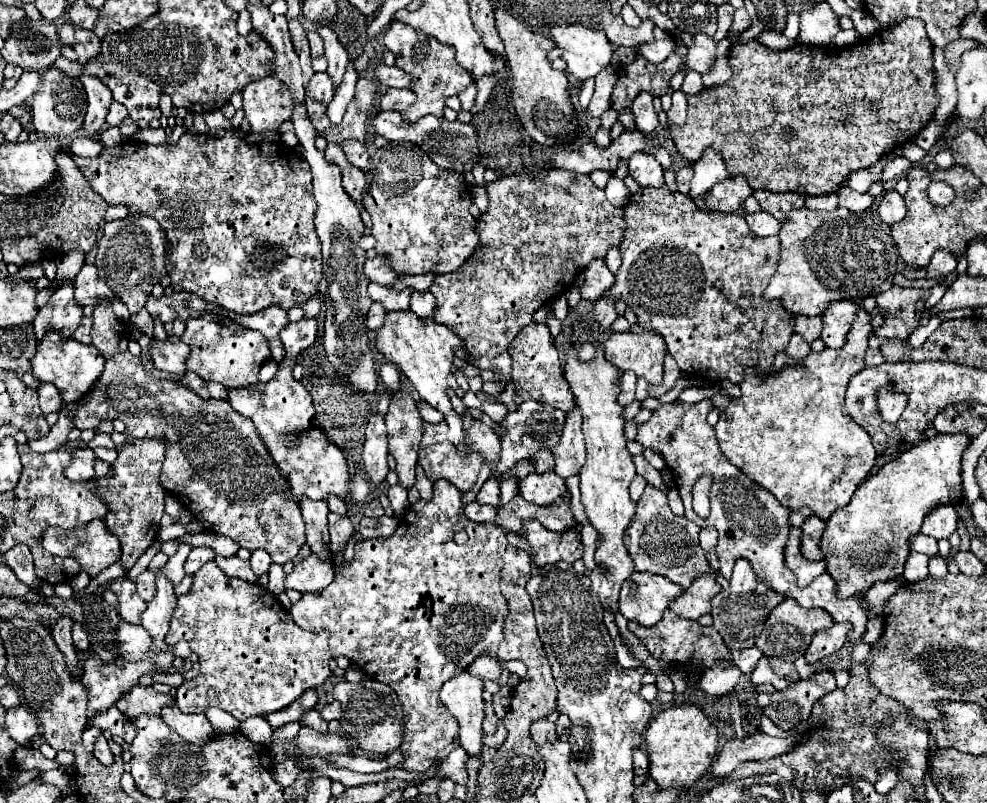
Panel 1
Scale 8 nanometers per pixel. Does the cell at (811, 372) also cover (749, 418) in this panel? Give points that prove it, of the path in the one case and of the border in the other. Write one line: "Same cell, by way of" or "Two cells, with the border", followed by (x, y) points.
Same cell, by way of (752, 426)

